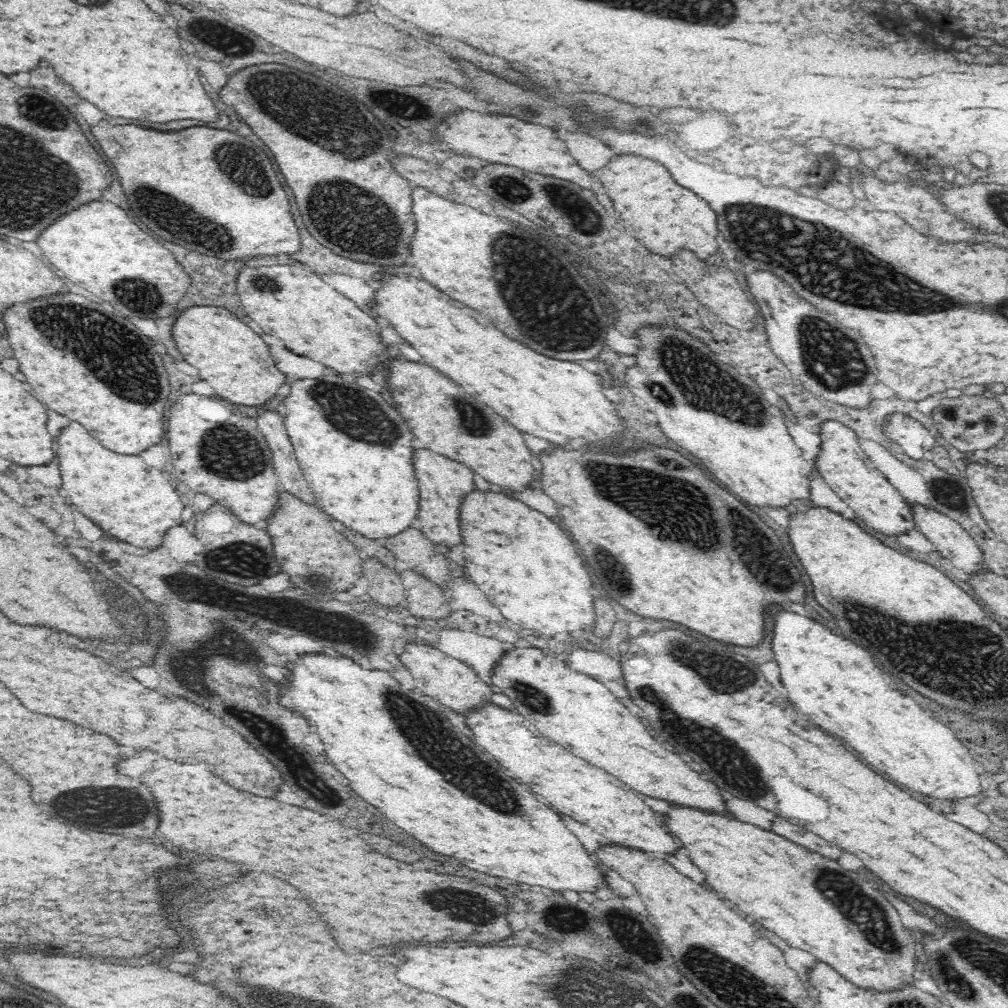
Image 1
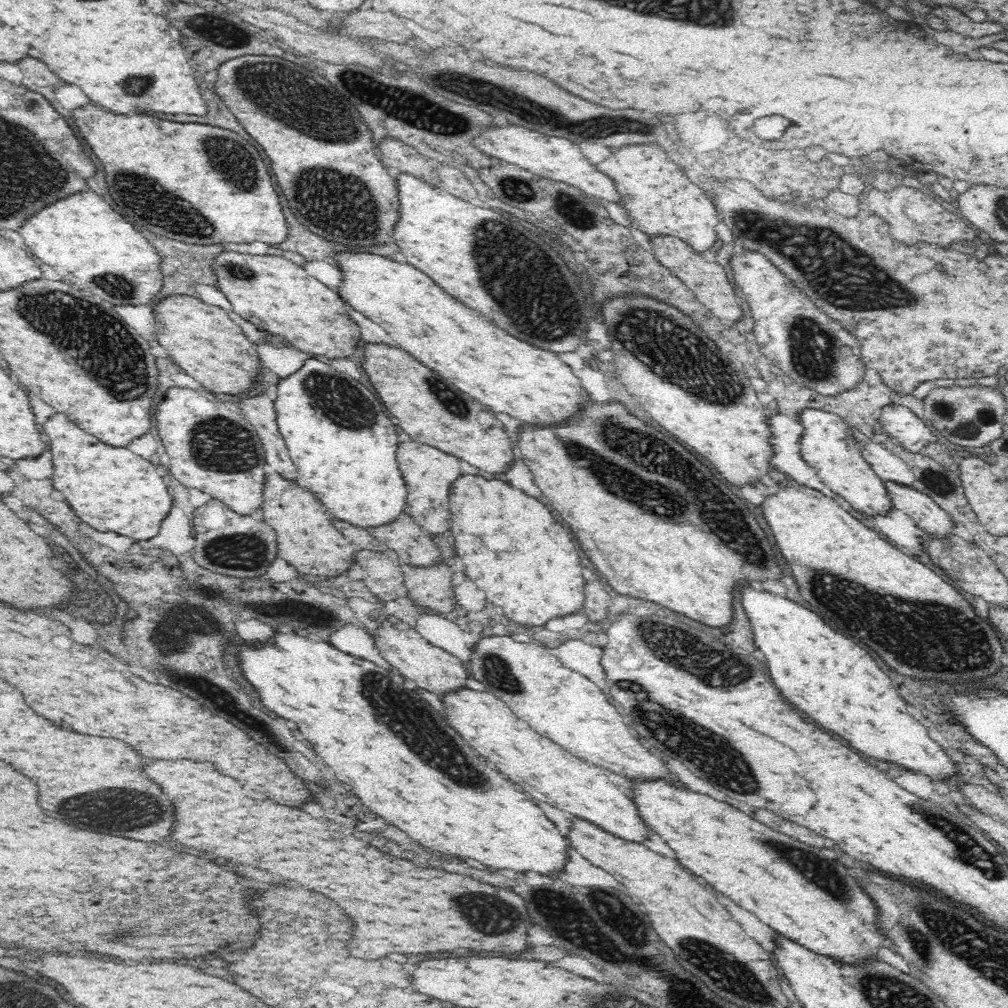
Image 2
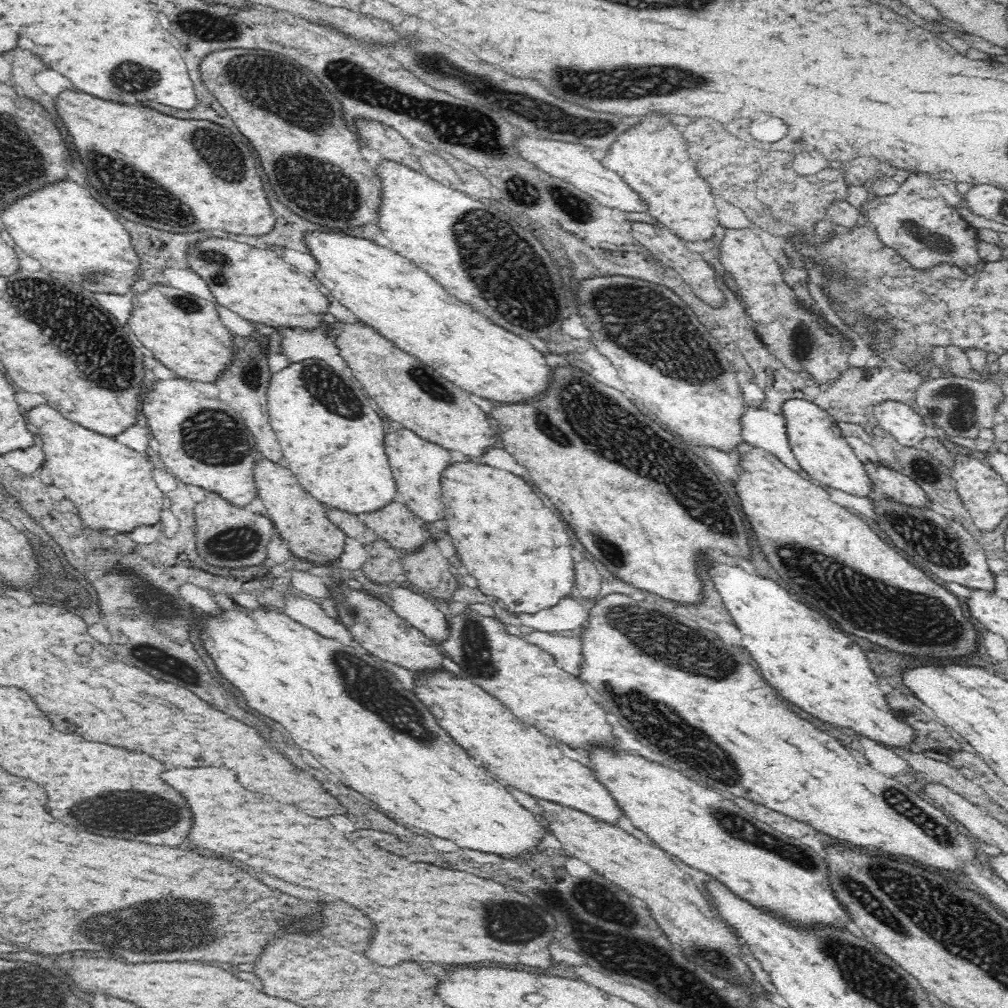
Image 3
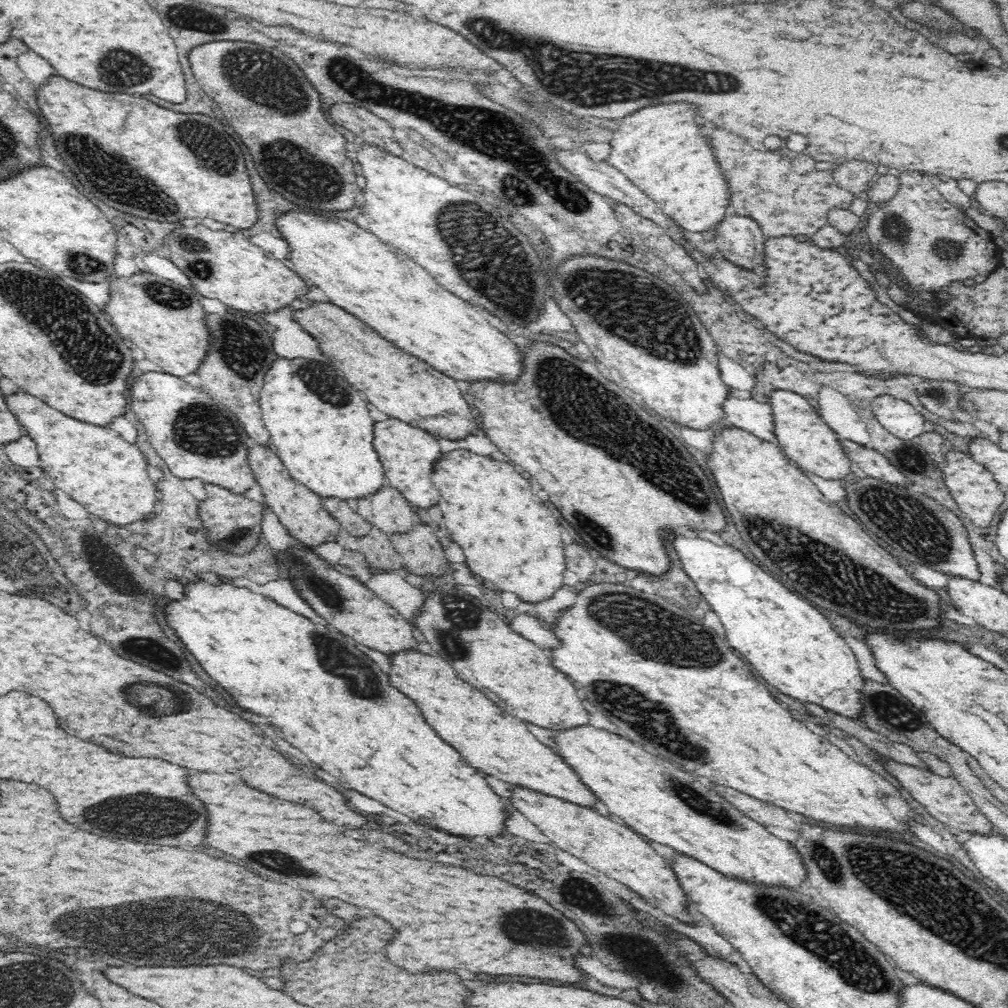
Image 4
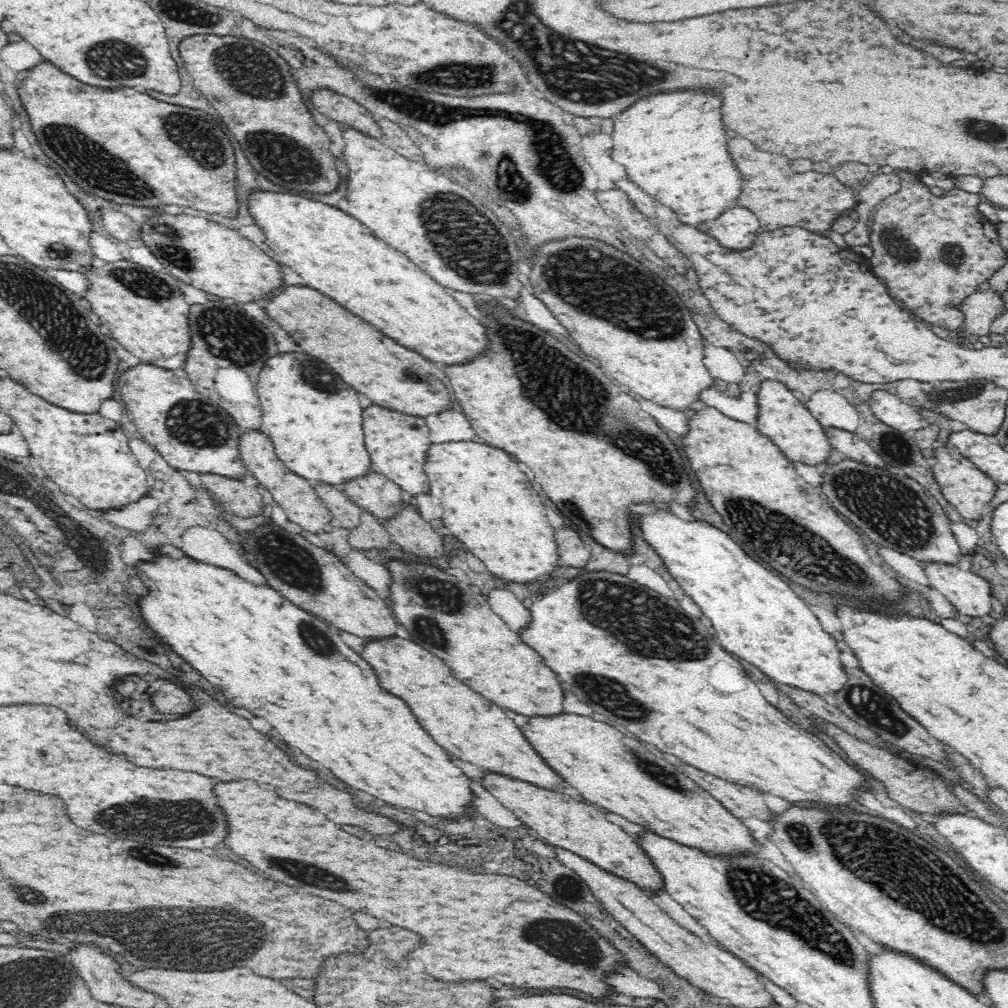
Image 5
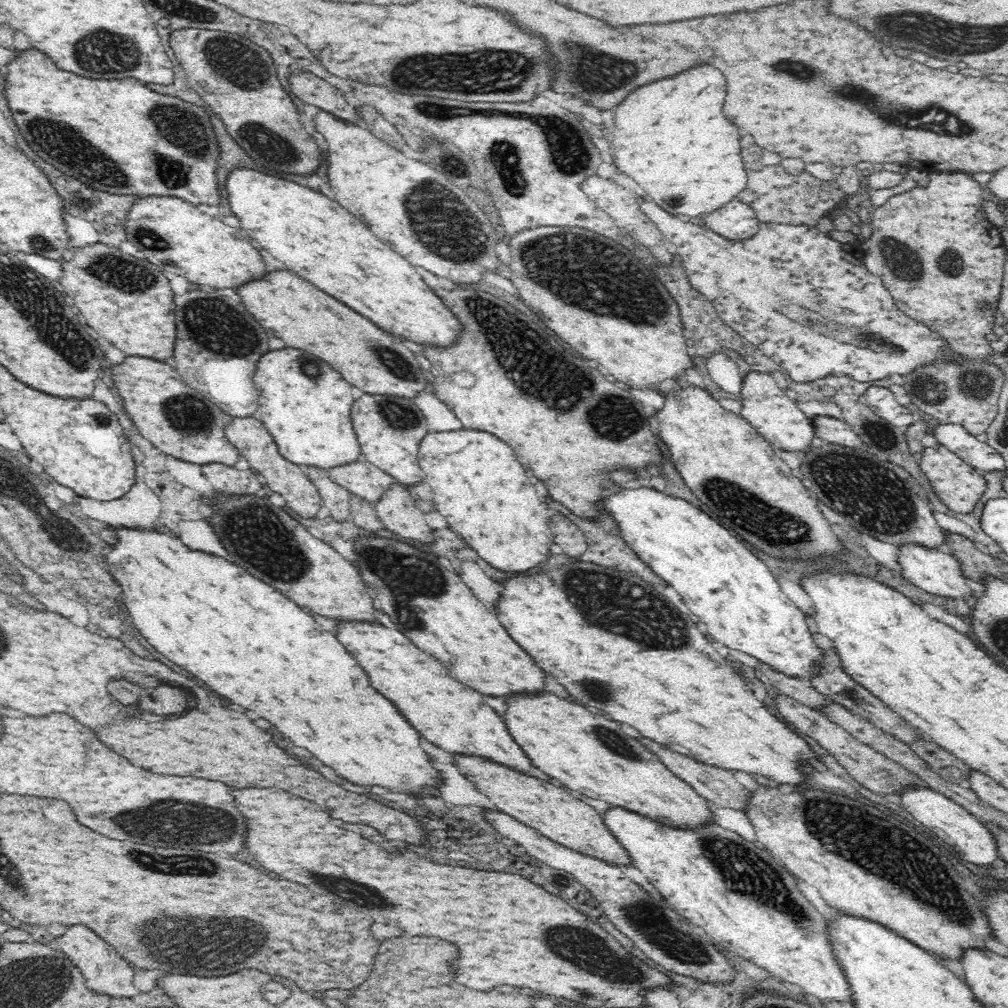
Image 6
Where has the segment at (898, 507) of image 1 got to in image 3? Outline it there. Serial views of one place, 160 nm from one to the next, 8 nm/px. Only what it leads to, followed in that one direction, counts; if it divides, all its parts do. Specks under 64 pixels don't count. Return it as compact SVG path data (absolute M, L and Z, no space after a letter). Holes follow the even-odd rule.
M788 400L784 402L782 411L787 421L788 443L792 452L814 482L858 498L870 498L870 492L877 488L864 462L856 456L834 418L826 410L807 400Z

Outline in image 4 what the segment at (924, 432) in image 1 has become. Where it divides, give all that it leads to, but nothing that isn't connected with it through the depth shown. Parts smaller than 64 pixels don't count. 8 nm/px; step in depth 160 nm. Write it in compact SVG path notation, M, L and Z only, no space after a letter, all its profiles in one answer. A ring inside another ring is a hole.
M884 395L875 398L871 408L875 420L900 440L924 434L925 419L909 402Z

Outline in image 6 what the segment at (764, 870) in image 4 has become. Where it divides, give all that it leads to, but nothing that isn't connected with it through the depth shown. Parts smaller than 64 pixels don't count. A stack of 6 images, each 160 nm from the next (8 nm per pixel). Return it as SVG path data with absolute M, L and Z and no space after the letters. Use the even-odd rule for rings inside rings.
M544 692L538 696L516 694L506 700L507 710L504 720L510 735L532 759L532 764L546 773L555 782L560 782L574 795L588 796L592 800L604 800L611 806L635 812L644 818L653 820L666 829L678 831L700 831L710 824L717 824L716 815L705 799L692 785L686 783L662 763L656 753L650 751L638 738L624 735L618 725L599 713L592 713L586 706L568 699L562 699Z

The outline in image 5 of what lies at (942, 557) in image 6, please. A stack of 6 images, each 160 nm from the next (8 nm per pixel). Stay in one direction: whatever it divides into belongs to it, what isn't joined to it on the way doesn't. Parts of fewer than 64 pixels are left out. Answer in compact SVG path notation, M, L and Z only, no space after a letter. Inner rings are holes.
M924 562L924 571L932 587L970 618L990 616L994 610L994 585L982 577L957 566Z

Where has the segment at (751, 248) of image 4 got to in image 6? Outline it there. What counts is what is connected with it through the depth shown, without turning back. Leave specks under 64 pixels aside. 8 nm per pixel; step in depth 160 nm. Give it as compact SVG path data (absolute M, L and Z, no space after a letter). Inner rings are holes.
M738 200L728 202L722 208L711 212L704 220L707 228L726 240L743 241L752 238L760 226L750 205Z

